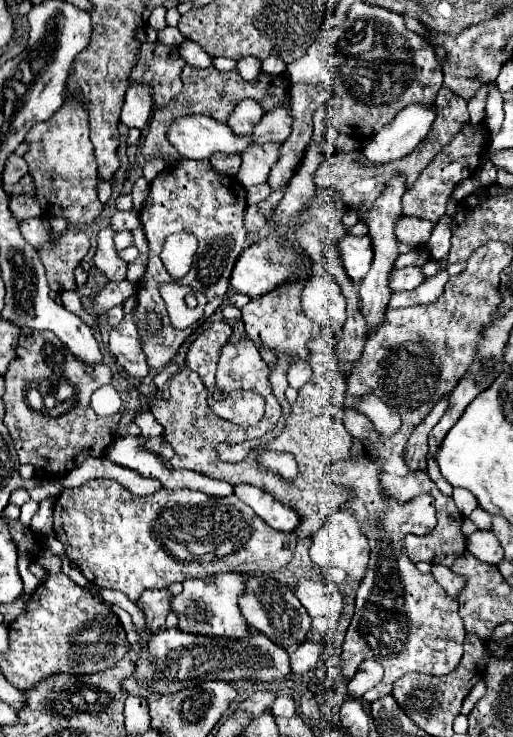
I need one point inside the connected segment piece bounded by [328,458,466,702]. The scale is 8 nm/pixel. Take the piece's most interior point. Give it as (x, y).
(425, 633)

